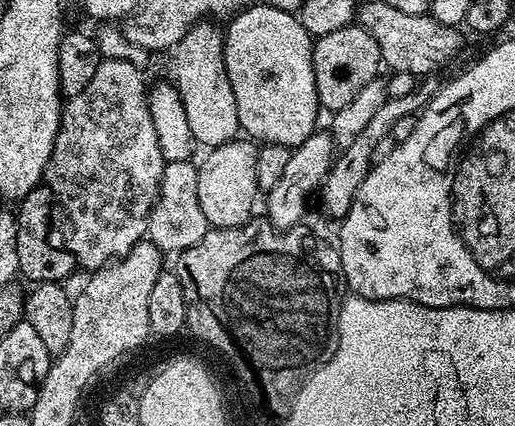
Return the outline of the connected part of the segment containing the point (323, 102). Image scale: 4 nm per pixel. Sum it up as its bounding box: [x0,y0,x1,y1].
[311,25,385,113]

